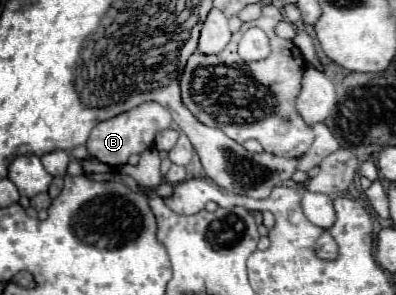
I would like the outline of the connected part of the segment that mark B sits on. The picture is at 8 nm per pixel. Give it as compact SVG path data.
M147 101L131 111L125 111L121 115L115 115L107 121L101 121L95 125L95 129L91 131L91 137L87 141L87 151L89 157L99 159L101 163L107 163L111 167L123 165L127 163L127 159L133 153L143 153L147 149L153 147L153 139L161 129L169 129L171 125L171 115L163 105L157 105L153 101Z

